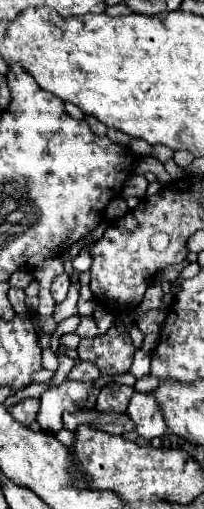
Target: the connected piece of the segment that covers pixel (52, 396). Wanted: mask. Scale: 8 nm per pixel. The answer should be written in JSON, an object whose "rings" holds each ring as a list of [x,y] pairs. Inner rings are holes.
{"rings":[[[62,381],[58,387],[50,387],[40,397],[40,413],[38,423],[48,433],[58,433],[62,427],[62,413],[64,411],[80,411],[76,407],[78,401],[84,401],[90,393],[92,383],[78,383],[78,381]]]}

